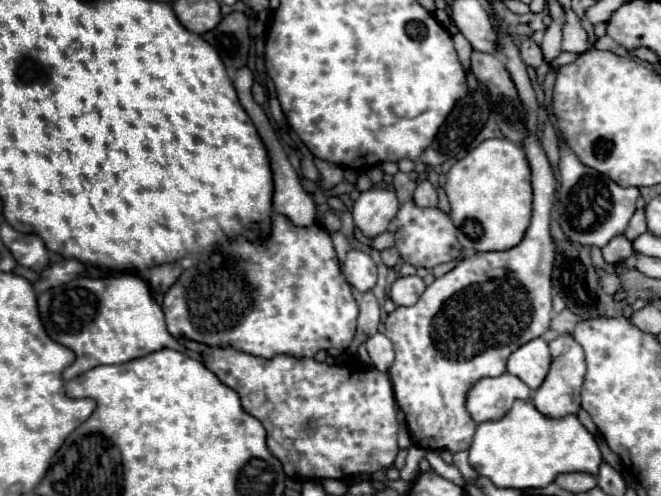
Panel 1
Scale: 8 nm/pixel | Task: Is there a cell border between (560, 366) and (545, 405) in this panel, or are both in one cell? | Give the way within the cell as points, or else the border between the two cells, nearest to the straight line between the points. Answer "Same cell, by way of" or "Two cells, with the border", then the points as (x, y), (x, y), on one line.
Same cell, by way of (559, 384)

